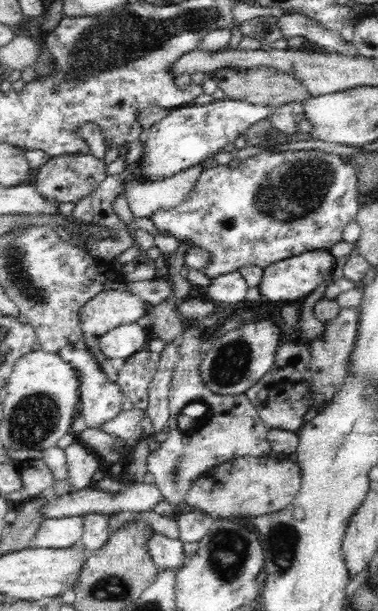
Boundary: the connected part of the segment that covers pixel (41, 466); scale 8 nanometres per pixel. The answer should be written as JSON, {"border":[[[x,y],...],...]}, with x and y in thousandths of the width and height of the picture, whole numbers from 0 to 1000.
{"border":[[[74,753],[48,768],[61,791],[58,802],[71,817],[135,802],[148,789],[138,773],[111,753]]]}

